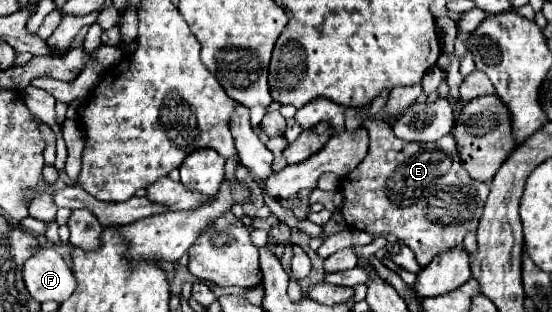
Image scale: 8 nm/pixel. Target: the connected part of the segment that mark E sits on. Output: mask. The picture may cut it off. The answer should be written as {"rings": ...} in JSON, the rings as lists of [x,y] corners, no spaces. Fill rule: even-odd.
{"rings":[[[369,107],[345,109],[346,130],[354,131],[361,122],[371,135],[371,145],[359,167],[341,179],[341,215],[353,229],[371,235],[397,235],[397,239],[415,253],[417,263],[427,267],[437,253],[461,245],[469,231],[477,231],[489,187],[467,175],[459,163],[455,139],[451,135],[443,135],[443,139],[433,143],[409,143],[397,139],[387,121],[377,117],[363,119],[367,113]]]}

